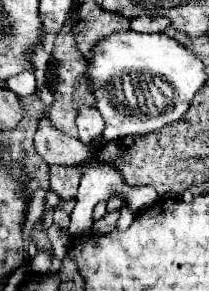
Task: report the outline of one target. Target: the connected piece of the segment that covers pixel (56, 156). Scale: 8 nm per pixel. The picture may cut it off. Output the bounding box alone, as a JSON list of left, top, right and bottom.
[35,117,93,165]

